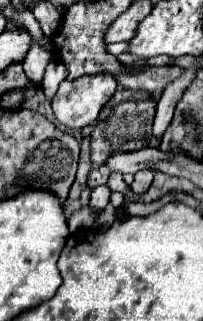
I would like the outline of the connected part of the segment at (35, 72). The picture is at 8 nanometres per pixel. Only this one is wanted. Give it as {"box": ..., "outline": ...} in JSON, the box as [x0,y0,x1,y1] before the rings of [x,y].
{"box":[23,42,49,84],"outline":[[[33,42],[29,54],[27,54],[25,60],[23,60],[25,76],[27,76],[31,82],[39,84],[41,78],[43,78],[43,74],[45,74],[45,66],[47,66],[47,62],[49,62],[49,52],[43,50],[43,48],[39,48],[39,46]]]}

